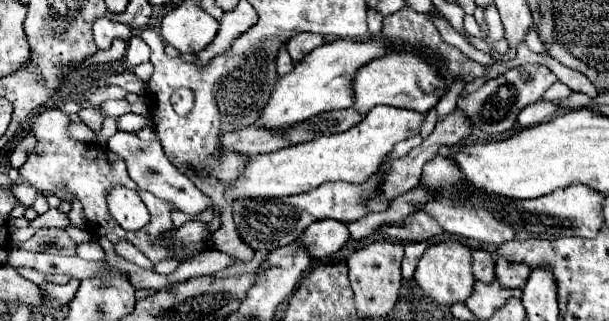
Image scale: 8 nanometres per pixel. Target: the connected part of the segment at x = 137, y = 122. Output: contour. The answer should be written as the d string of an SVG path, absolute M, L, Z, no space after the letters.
M125 114L119 118L119 128L125 132L139 132L141 128L145 128L145 120L139 114Z

